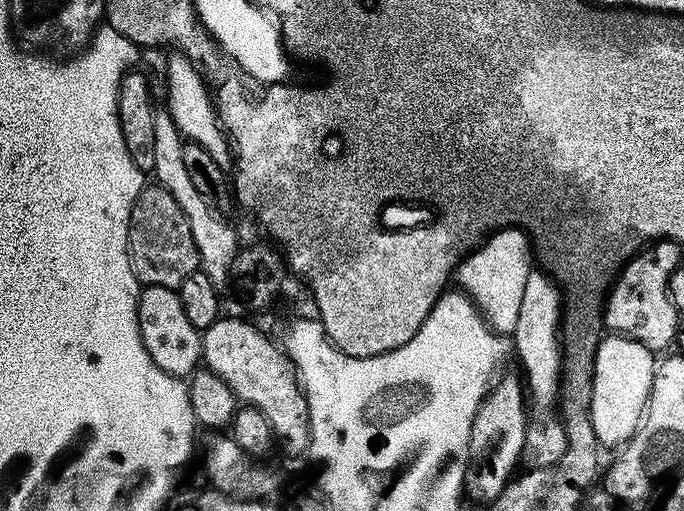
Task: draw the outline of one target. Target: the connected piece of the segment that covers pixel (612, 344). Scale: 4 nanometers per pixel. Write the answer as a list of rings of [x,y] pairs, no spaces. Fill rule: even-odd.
[[[608,334],[601,339],[596,351],[591,392],[591,421],[601,447],[621,447],[633,436],[648,404],[656,365],[654,353],[627,334]]]

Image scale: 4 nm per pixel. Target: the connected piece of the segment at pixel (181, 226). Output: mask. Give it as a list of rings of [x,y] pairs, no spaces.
[[[145,186],[140,191],[130,214],[128,257],[137,281],[144,286],[166,286],[179,290],[186,278],[197,272],[200,255],[198,248],[194,246],[194,234],[190,234],[190,222],[186,214],[182,214],[182,206],[174,202],[174,194],[159,186]]]

